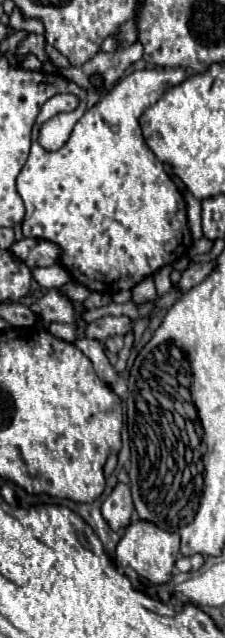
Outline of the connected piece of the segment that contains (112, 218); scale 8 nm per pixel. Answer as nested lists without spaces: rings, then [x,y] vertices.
[[[182,68],[136,70],[124,76],[98,104],[84,112],[68,142],[56,152],[44,150],[34,138],[36,124],[32,128],[30,156],[16,178],[18,194],[26,206],[22,234],[26,238],[40,238],[56,244],[62,252],[60,264],[68,270],[74,282],[92,292],[114,296],[120,290],[132,290],[158,268],[182,258],[186,254],[186,240],[188,248],[192,244],[192,236],[186,226],[186,202],[176,184],[164,172],[162,164],[156,160],[154,152],[146,146],[138,124],[142,112],[152,106],[166,88],[176,86],[186,76],[188,72]]]

